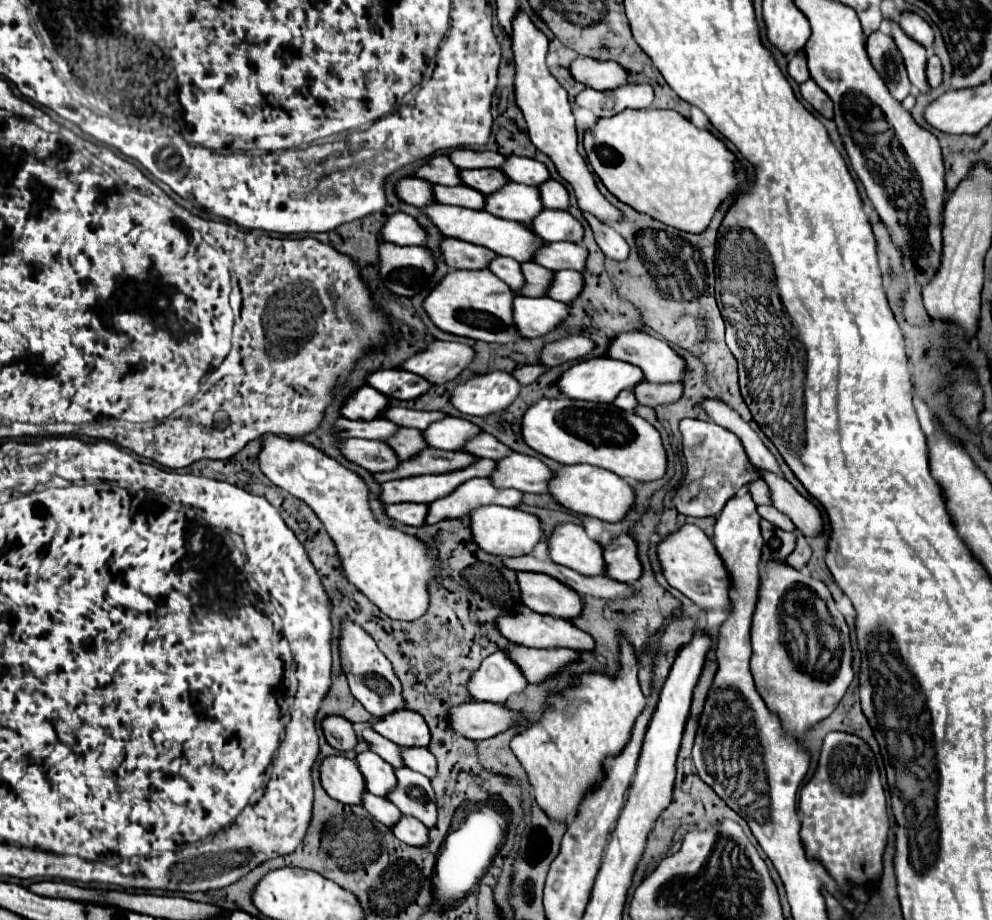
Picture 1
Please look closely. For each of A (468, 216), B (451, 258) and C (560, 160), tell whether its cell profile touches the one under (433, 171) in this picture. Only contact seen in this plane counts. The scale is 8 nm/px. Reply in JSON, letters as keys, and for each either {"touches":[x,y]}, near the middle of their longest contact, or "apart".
{"A":"apart","B":"apart","C":"apart"}

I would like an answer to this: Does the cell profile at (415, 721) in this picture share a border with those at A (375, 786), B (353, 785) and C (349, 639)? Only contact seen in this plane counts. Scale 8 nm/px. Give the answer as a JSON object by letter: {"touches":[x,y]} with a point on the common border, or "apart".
{"A":"apart","B":"apart","C":{"touches":[388,713]}}

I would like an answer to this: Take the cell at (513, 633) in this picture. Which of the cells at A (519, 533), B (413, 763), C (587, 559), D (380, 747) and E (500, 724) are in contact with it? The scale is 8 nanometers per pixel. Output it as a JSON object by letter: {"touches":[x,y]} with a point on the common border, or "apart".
{"A":"apart","B":"apart","C":"apart","D":"apart","E":"apart"}

